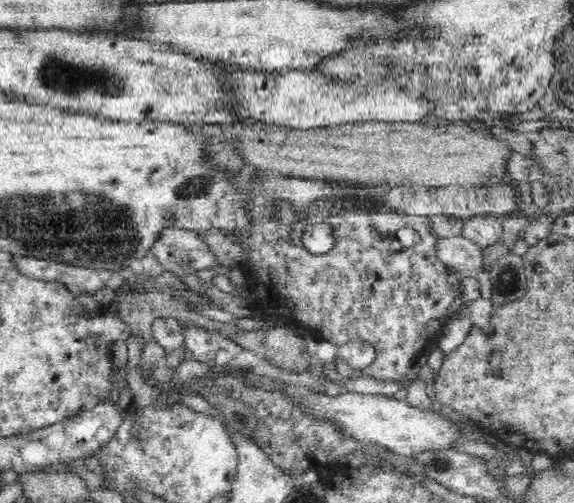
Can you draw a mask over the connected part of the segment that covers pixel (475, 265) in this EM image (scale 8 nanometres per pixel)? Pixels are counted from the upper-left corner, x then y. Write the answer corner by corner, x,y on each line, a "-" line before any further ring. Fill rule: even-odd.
458,236
439,237
436,240
436,252
439,259
446,264
457,277
467,279
481,273
483,264
483,248
480,245

